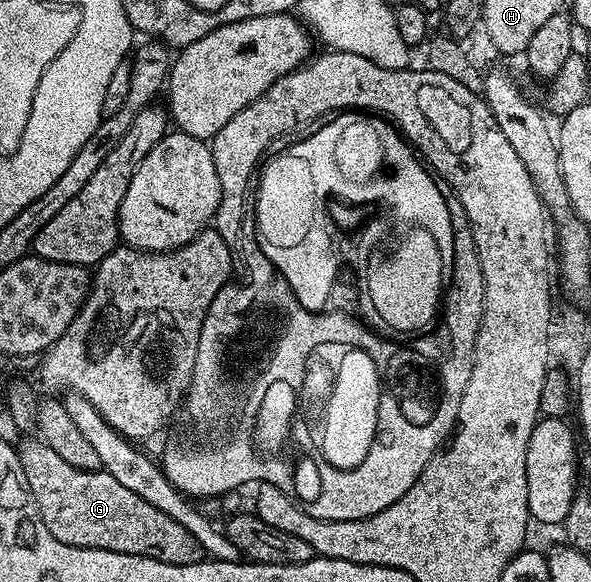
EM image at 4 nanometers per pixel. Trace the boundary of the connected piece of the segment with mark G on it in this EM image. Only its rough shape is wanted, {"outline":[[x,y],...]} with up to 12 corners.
{"outline":[[16,446],[59,543],[190,565],[199,539],[110,473]]}

